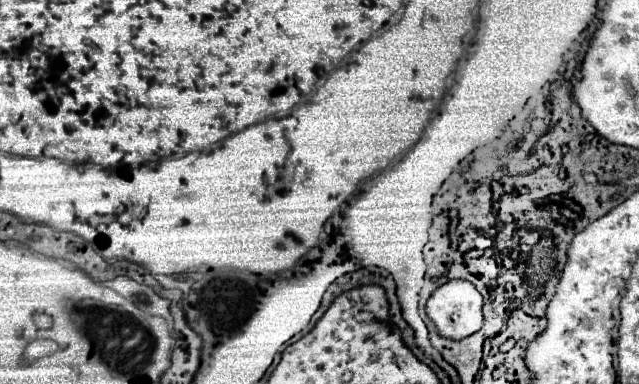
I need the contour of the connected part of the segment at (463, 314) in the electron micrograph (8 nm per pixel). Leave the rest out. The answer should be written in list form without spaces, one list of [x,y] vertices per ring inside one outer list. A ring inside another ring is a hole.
[[[450,280],[442,284],[428,300],[426,314],[434,322],[438,334],[450,340],[464,340],[482,328],[482,296],[468,280]]]

